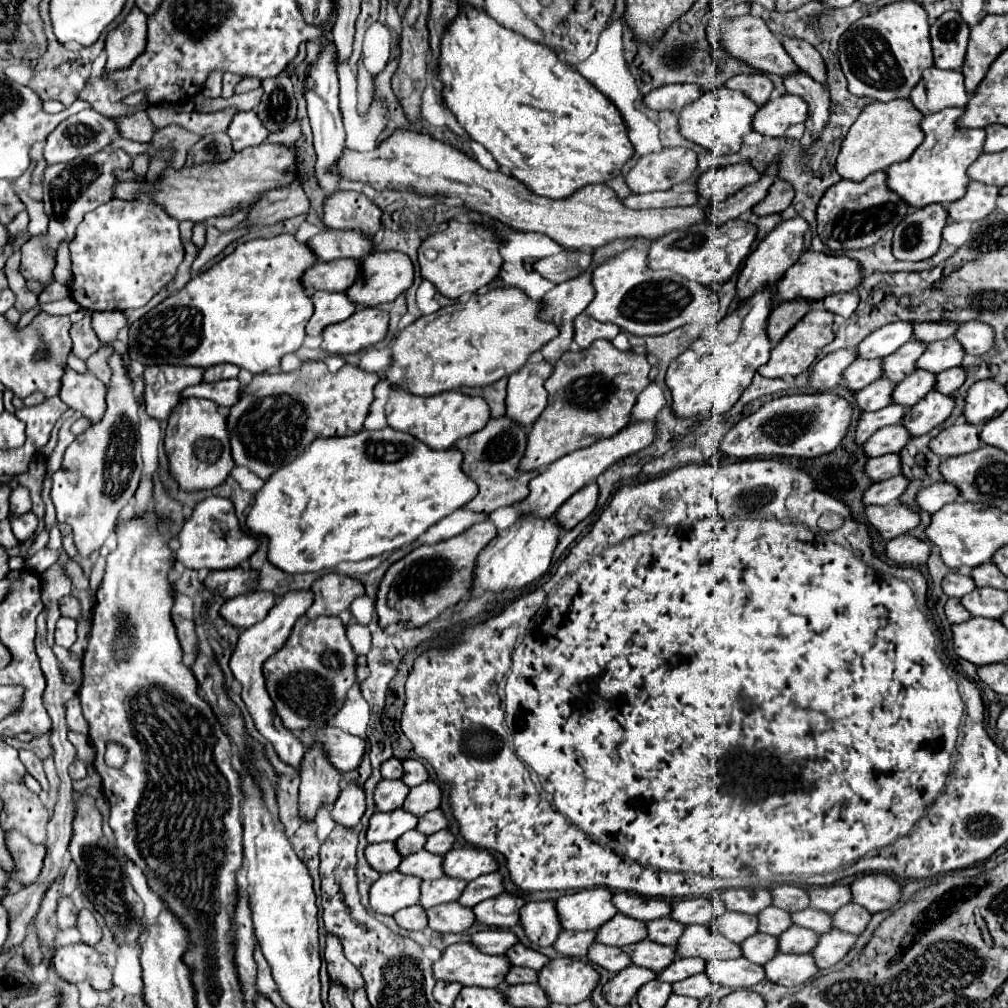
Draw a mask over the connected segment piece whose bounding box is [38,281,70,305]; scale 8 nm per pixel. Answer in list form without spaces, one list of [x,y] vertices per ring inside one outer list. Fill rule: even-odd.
[[[52,282],[46,289],[38,295],[38,304],[44,304],[56,300],[61,300],[70,295],[69,288],[58,283]]]

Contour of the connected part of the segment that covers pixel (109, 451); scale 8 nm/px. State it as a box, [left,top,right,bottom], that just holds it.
[51,351,143,557]

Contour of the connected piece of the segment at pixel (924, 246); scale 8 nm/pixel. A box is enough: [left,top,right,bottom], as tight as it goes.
[891,205,947,261]

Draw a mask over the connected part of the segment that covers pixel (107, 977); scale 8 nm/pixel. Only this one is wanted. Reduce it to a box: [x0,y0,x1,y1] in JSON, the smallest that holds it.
[49,943,111,989]

